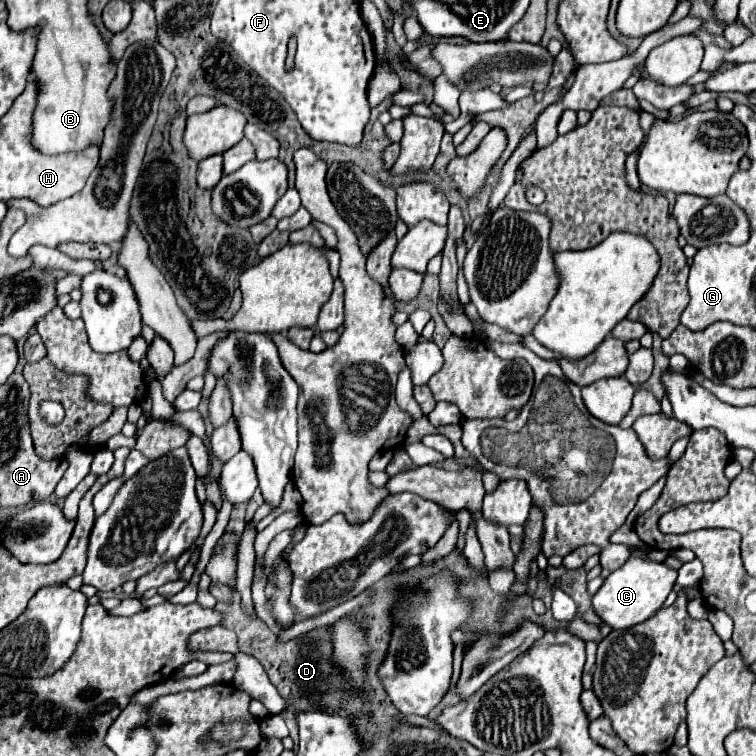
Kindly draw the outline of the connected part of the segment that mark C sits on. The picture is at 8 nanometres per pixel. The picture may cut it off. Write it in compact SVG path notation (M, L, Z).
M631 556L619 570L615 570L611 576L605 578L603 586L597 590L597 594L591 600L593 610L605 624L609 624L615 630L631 628L651 618L663 606L663 602L667 600L669 592L675 586L675 580L677 580L677 570L669 568L667 564Z

